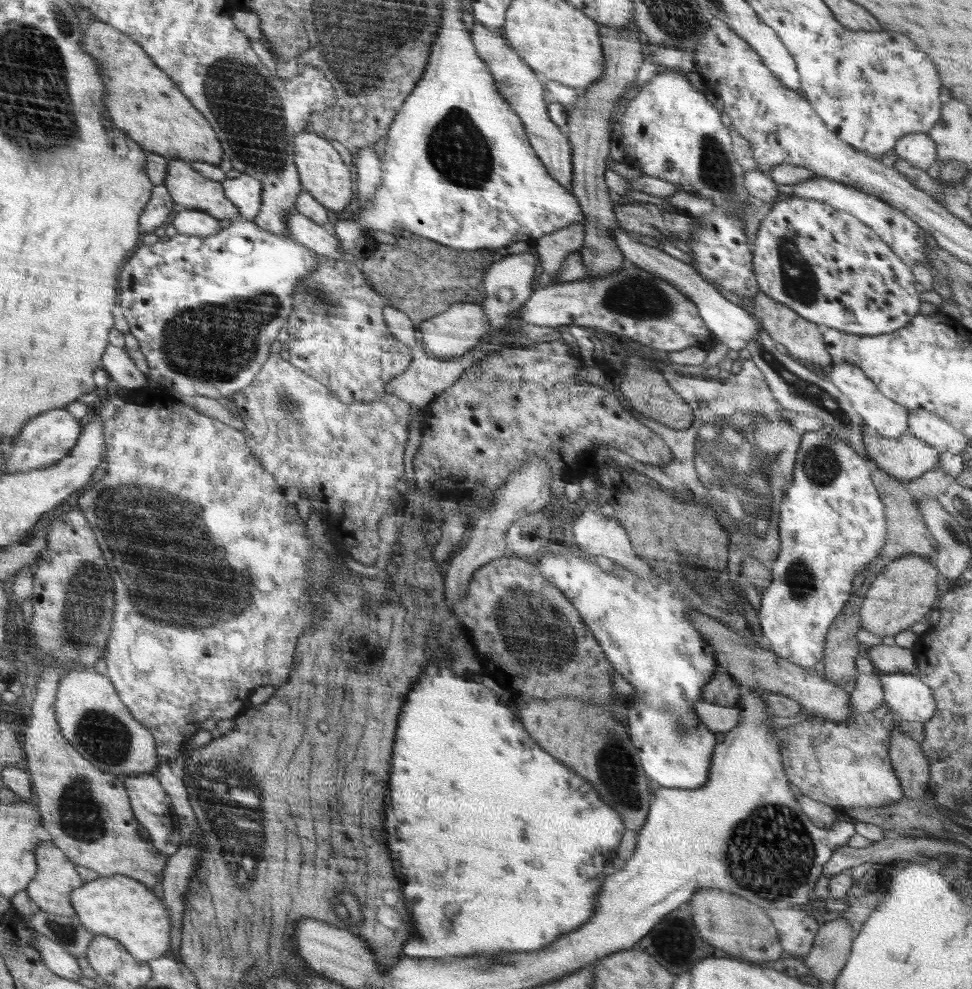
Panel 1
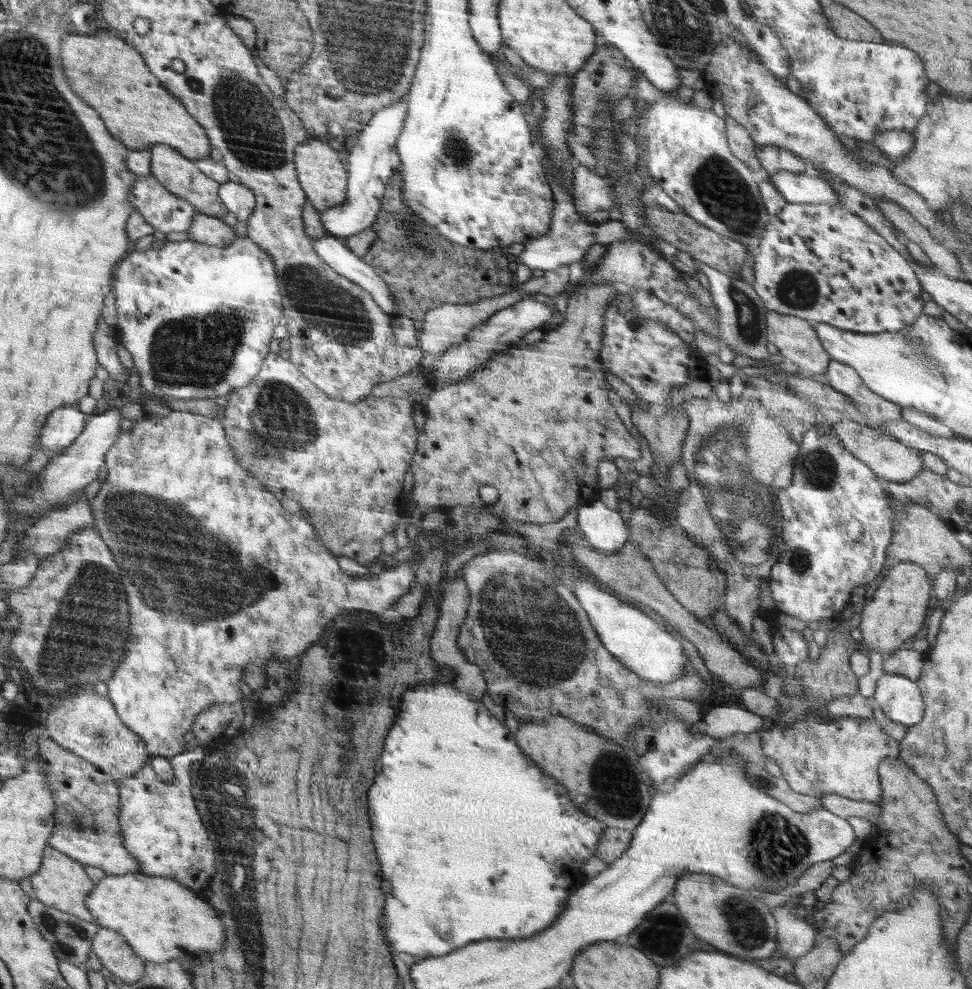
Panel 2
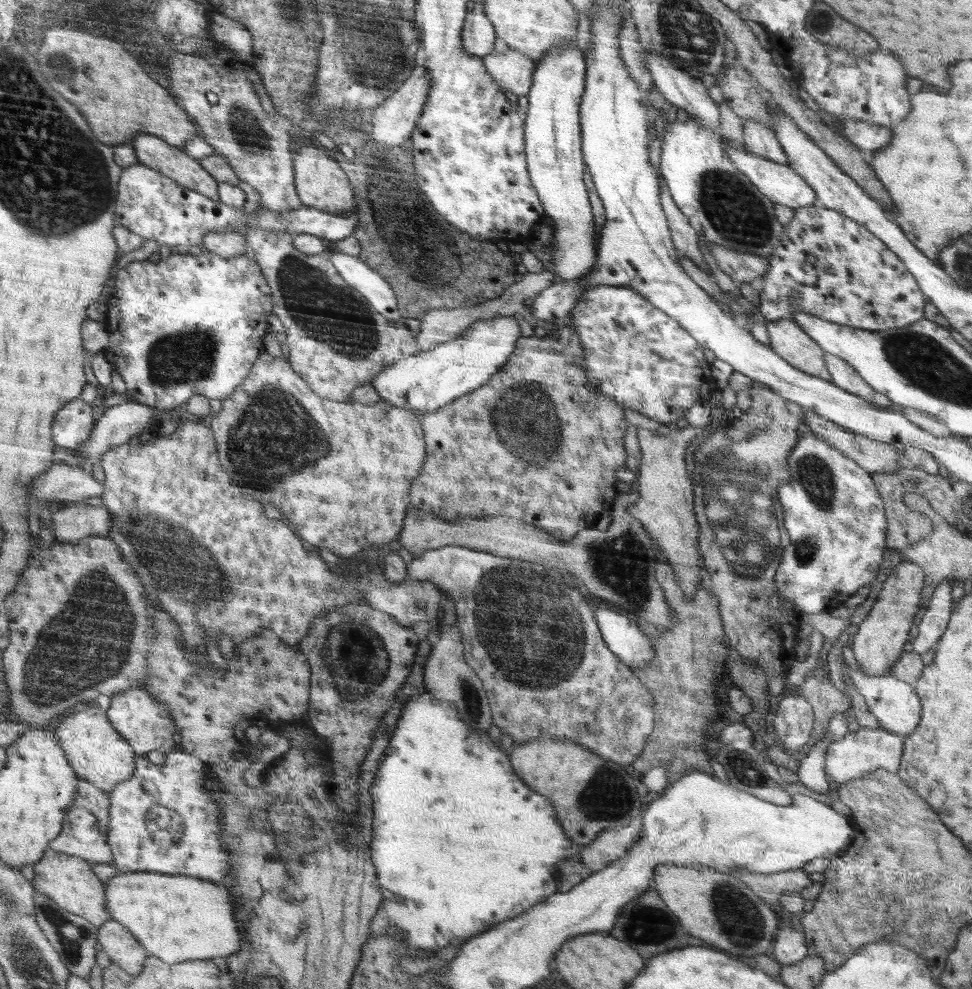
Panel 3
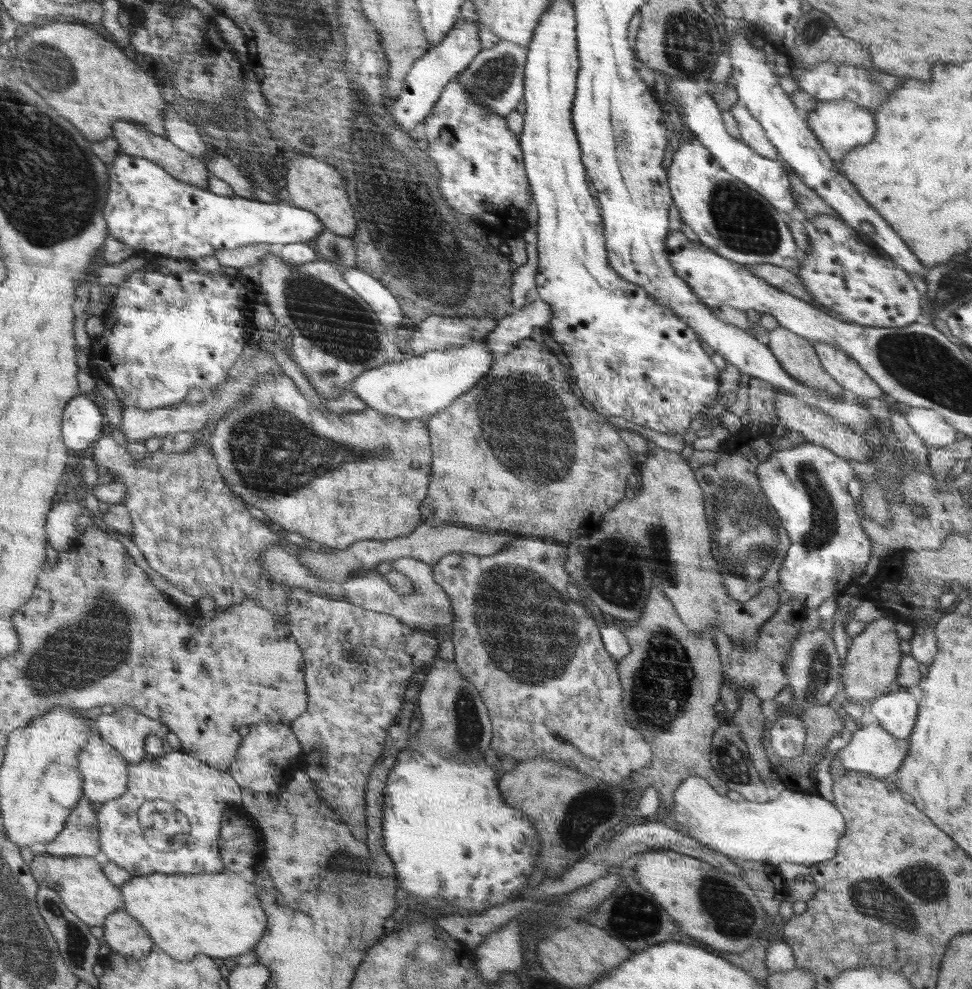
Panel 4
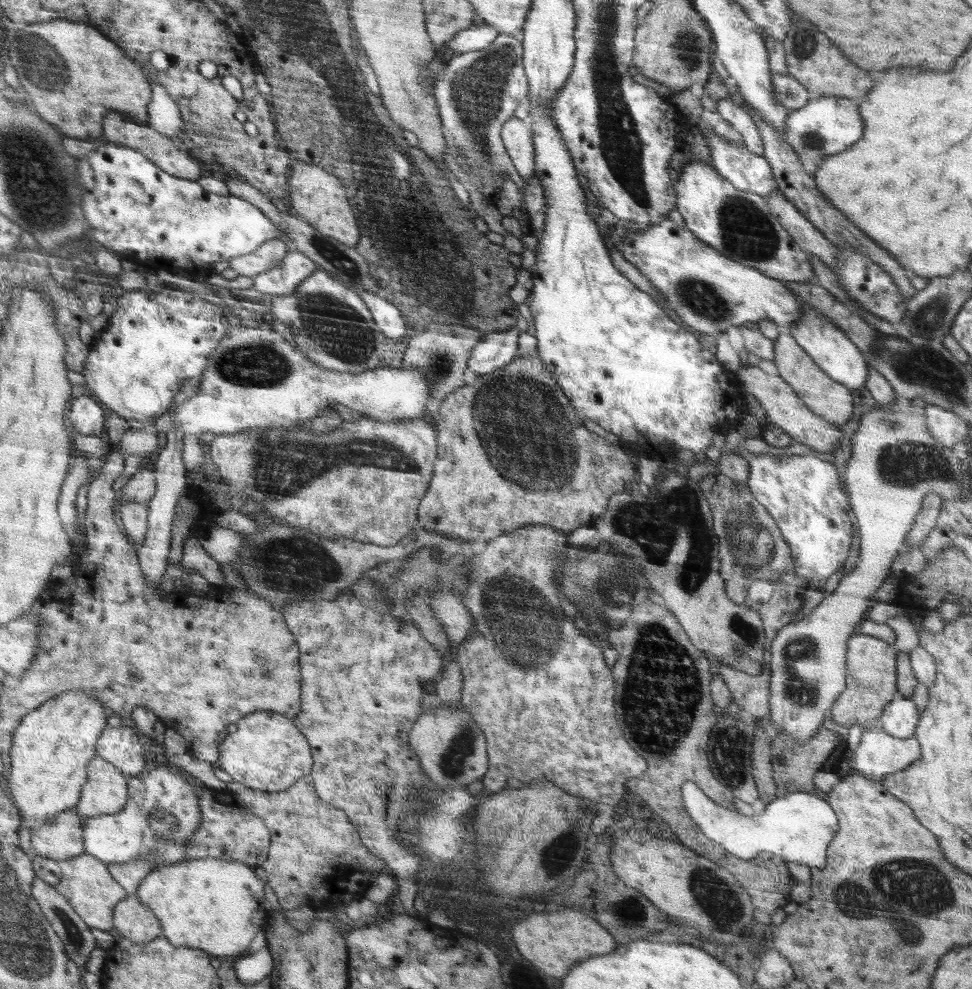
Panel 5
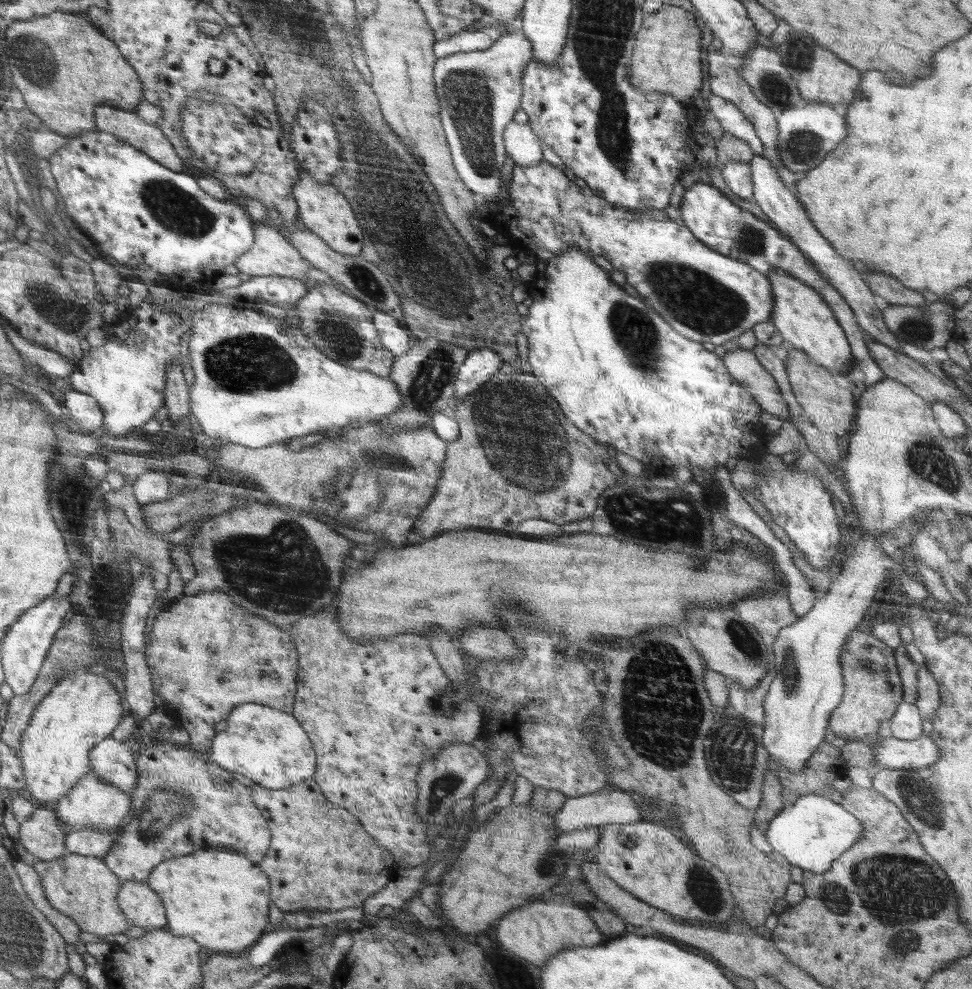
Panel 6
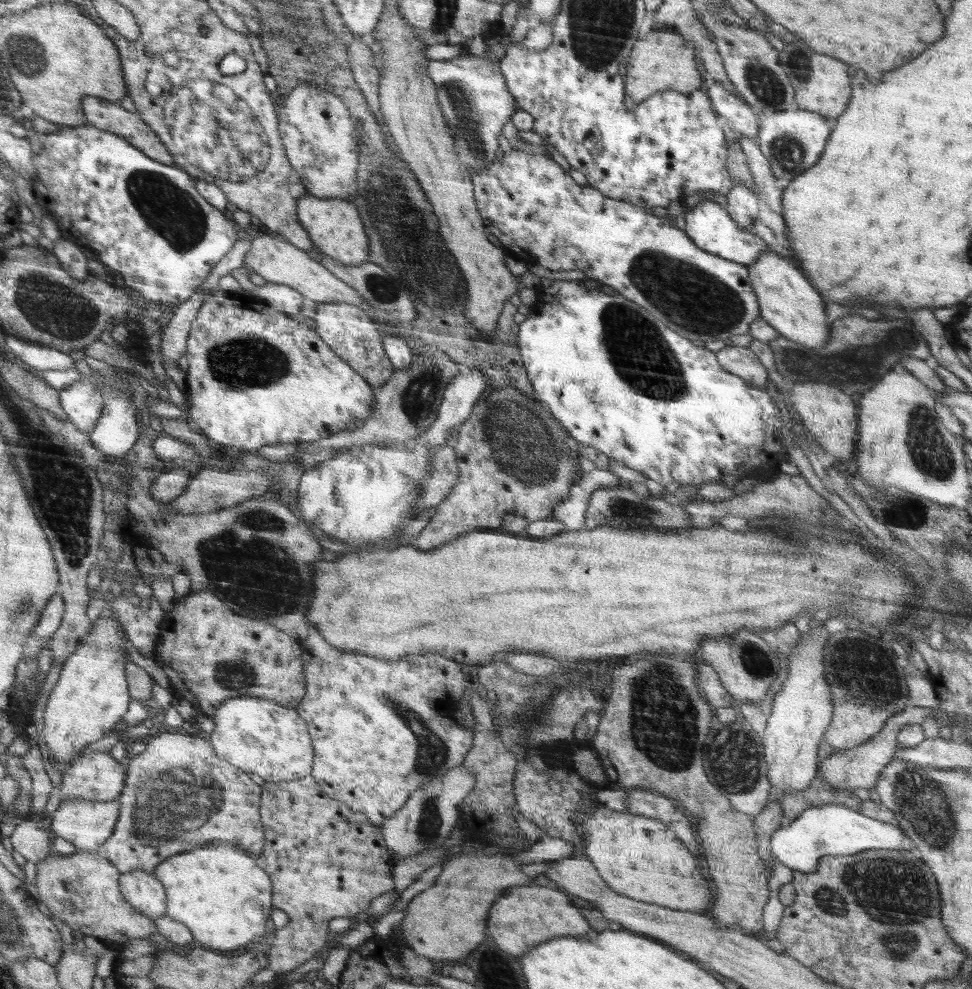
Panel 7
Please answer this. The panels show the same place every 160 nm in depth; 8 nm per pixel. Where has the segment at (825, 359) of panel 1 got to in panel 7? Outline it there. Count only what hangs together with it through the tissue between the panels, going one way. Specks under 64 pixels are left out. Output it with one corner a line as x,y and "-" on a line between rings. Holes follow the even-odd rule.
816,381
796,382
792,384
789,399
791,404
801,417
803,426
809,430
816,444
825,450
827,454
832,454
834,458
848,462
856,455
856,441
858,440
856,406
852,397
848,396
835,386

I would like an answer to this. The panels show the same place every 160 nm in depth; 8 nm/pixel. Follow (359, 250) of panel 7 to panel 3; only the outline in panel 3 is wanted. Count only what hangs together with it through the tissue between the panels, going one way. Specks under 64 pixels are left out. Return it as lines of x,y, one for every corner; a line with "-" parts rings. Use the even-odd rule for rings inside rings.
305,147
296,153
295,157
296,181
295,189
300,195
300,202
304,206
314,207
330,214
349,214
354,208
354,192
348,184
347,174
344,174
334,158
328,158
326,149

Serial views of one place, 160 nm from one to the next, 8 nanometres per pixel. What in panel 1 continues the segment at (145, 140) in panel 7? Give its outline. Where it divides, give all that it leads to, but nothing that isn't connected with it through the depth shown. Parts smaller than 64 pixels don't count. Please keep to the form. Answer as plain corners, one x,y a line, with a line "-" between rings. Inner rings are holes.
176,159
169,160
163,185
168,189
172,200
179,208
204,211
220,220
226,218
237,220
240,218
238,207
234,206
234,203
224,196
223,183
213,181
206,175
200,174
200,171
192,168
189,162

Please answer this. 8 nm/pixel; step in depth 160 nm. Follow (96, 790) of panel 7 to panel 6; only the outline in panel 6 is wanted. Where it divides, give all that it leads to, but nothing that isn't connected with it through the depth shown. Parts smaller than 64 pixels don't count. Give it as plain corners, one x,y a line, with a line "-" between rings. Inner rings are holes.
109,736
94,746
90,757
90,768
102,782
109,782
124,792
131,792
138,784
138,764
125,742
116,742

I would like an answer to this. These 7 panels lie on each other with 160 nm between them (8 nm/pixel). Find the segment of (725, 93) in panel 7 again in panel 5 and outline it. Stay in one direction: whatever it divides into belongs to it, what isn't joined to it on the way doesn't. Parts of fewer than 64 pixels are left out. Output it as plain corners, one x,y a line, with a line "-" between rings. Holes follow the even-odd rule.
720,99
716,102
718,114
732,128
735,128
743,138
743,144
753,154
763,156
764,143
751,116
736,102
731,99

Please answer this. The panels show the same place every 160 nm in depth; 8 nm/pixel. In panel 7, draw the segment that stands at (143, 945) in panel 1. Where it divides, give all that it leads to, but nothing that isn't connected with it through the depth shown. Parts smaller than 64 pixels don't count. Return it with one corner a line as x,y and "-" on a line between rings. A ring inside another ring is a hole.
224,841
212,843
187,853
175,854
160,862
154,873
163,882
167,893
167,915
192,926
196,945
216,950
234,950
248,944
252,938
262,936
272,912
273,898
270,875
254,864
254,856
240,847

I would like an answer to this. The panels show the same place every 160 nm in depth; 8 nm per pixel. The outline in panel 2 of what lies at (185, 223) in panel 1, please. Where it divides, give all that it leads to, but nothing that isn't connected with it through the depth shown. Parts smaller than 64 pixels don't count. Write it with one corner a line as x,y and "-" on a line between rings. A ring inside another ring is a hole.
198,211
187,233
194,241
220,248
232,244
234,240
234,230
230,228
230,225
224,224
222,220
218,220
218,217
208,216

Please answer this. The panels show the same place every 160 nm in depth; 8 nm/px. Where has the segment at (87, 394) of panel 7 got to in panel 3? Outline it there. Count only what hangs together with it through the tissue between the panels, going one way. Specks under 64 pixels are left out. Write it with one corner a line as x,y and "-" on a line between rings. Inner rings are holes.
82,399
67,402
54,417
53,438
64,448
81,448
93,433
93,406

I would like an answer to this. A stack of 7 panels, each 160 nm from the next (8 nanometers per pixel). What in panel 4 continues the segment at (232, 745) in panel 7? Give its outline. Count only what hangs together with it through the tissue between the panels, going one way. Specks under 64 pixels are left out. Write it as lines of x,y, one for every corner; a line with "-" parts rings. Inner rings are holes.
259,722
249,726
248,735
243,736
239,744
236,762
232,762
227,771
244,788
280,793
287,788
291,777
301,769
302,764
302,744
289,725

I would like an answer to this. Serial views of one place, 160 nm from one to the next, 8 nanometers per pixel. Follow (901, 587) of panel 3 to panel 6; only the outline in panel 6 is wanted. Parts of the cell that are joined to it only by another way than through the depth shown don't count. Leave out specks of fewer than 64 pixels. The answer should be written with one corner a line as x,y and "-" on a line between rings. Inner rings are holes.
854,631
847,636
840,658
845,684
843,699
829,720
829,727
837,736
848,741
863,740
877,734
882,721
894,716
903,700
903,684
896,667
894,649
864,631

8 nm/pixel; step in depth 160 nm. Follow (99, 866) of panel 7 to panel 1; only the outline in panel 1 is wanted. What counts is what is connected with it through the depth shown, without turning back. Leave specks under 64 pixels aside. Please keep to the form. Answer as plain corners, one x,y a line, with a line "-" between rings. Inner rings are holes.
41,841
37,846
36,858
39,865
34,880
26,888
28,896
35,902
40,911
57,915
75,916
77,913
71,902
73,890
80,888
85,882
81,878
77,865
64,854
60,847
52,841

